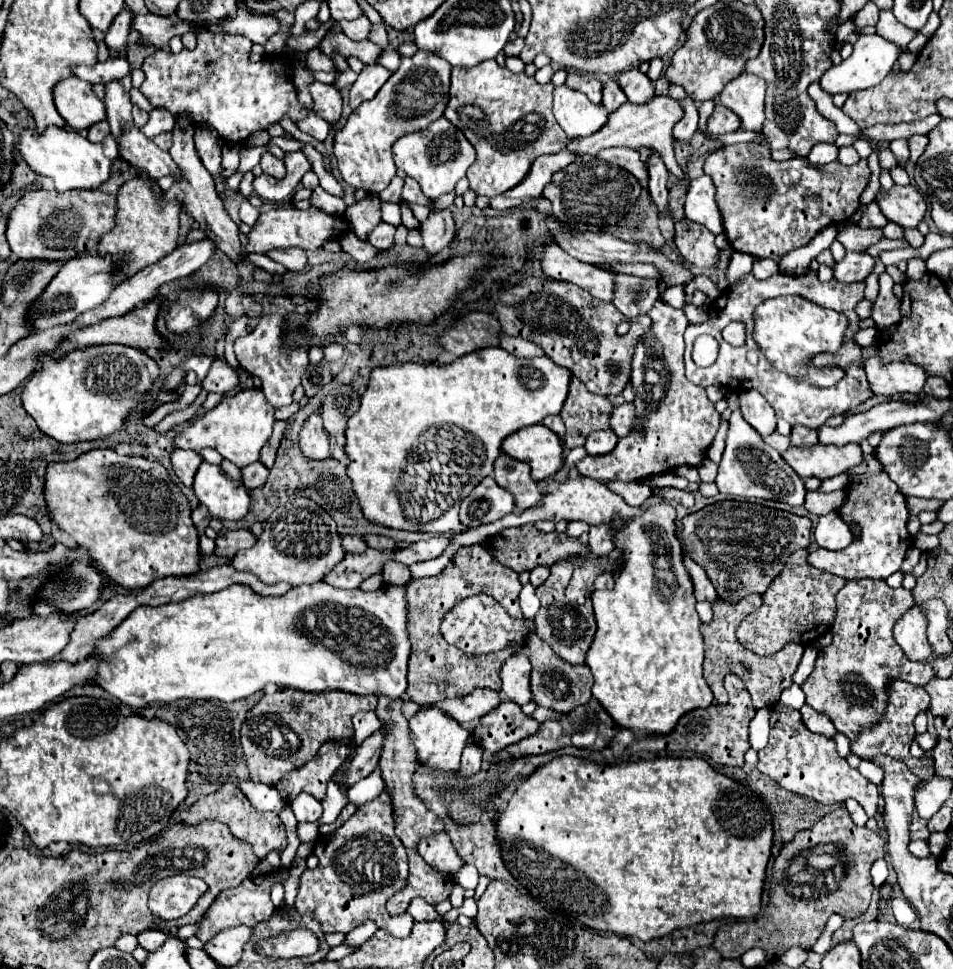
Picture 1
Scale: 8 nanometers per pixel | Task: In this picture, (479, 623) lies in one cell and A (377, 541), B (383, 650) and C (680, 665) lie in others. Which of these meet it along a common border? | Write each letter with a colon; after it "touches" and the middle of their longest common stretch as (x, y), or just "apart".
A: apart
B: apart
C: touches (592, 676)

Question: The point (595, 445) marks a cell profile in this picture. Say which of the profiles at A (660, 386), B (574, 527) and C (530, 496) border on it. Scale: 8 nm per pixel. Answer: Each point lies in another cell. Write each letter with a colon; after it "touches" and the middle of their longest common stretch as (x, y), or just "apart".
A: touches (606, 453)
B: apart
C: apart

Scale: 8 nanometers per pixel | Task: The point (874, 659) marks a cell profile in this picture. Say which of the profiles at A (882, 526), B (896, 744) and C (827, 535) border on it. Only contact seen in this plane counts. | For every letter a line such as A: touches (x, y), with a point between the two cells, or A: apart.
A: touches (866, 577)
B: touches (886, 702)
C: apart

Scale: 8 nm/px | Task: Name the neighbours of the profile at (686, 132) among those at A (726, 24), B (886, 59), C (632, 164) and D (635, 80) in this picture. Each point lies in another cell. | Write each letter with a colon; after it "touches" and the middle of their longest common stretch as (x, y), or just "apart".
A: touches (692, 100)
B: apart
C: apart
D: apart

